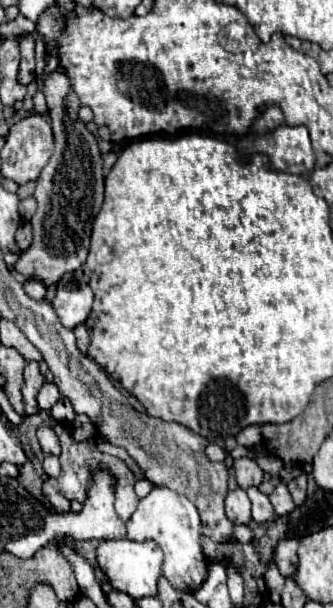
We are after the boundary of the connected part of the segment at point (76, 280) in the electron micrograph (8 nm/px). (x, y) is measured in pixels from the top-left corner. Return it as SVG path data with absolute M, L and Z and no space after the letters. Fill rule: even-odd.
M66 273L56 285L56 297L52 301L52 307L56 309L64 327L74 329L76 325L86 323L92 303L94 303L94 293L88 287L86 277L76 277L74 273Z

